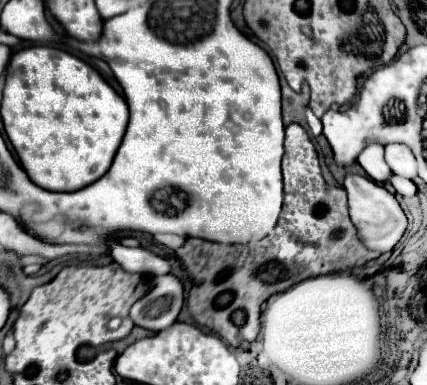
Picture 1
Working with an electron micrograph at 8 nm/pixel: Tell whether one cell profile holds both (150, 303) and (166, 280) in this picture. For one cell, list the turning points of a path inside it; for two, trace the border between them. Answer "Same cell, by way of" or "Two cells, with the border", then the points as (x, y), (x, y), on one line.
Same cell, by way of (158, 292)

